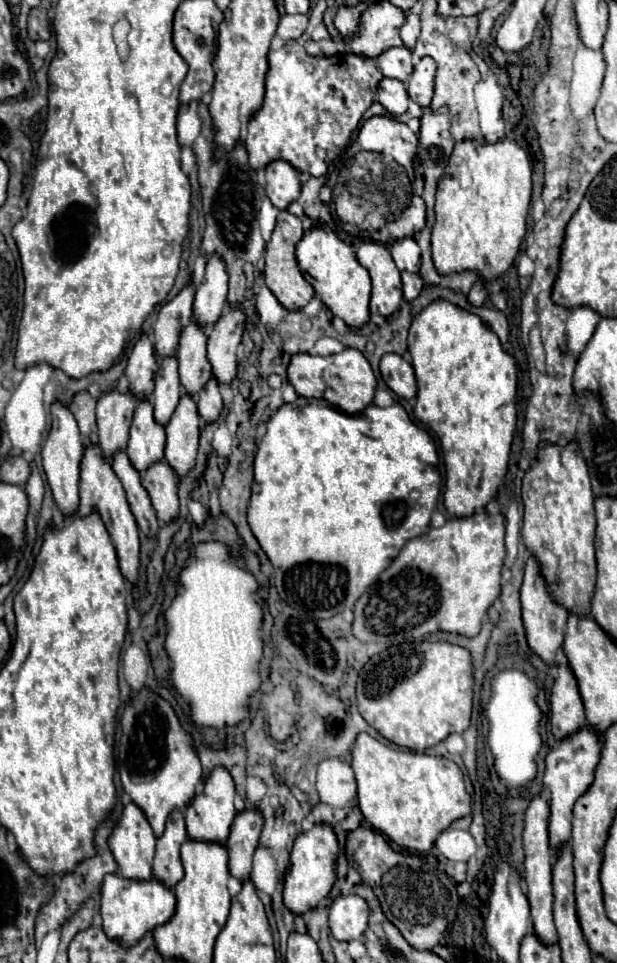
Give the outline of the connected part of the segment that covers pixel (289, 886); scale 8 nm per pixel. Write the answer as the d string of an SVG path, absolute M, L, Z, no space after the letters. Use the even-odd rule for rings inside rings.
M316 824L312 830L302 832L296 838L284 884L284 904L290 912L294 914L310 912L318 906L322 898L328 896L336 881L336 858L338 858L338 840L330 826Z

